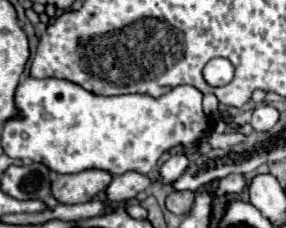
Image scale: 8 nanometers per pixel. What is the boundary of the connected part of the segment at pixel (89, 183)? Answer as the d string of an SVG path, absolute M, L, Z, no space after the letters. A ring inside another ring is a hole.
M88 169L74 175L56 175L52 181L52 195L58 203L86 203L102 193L112 175L100 169Z

